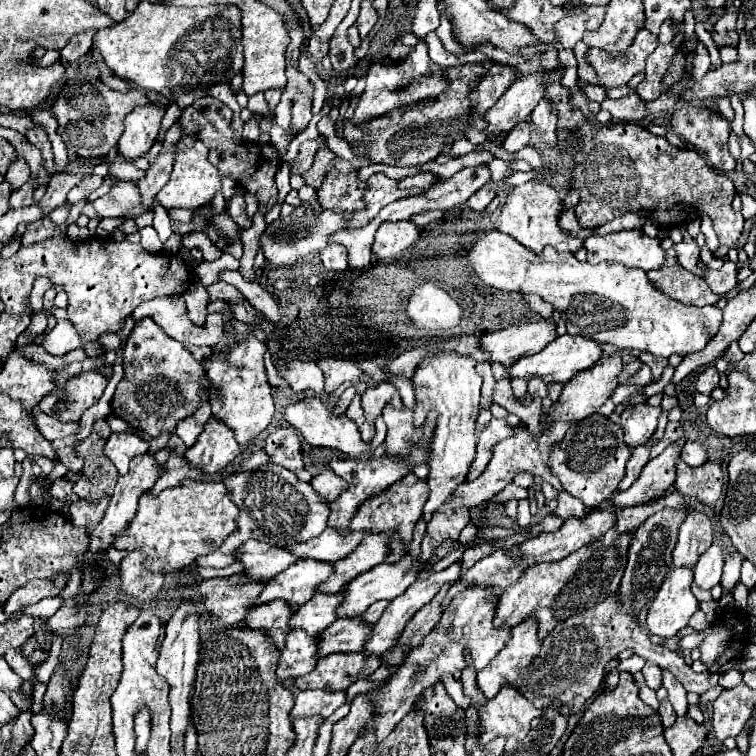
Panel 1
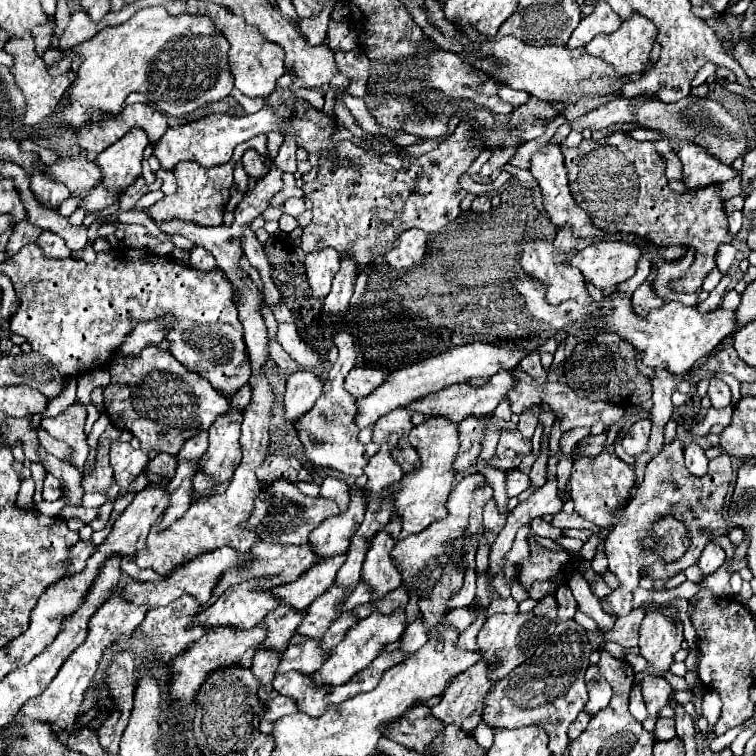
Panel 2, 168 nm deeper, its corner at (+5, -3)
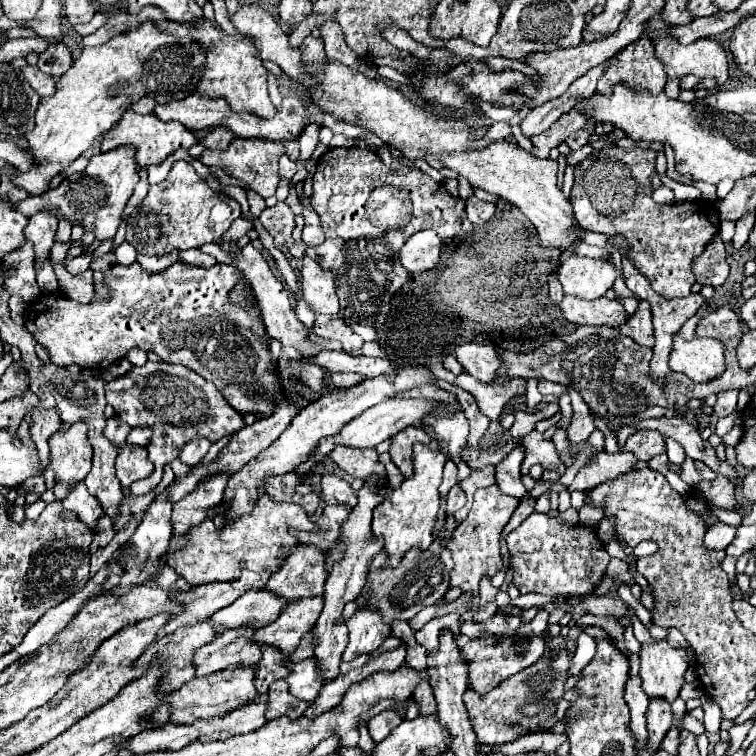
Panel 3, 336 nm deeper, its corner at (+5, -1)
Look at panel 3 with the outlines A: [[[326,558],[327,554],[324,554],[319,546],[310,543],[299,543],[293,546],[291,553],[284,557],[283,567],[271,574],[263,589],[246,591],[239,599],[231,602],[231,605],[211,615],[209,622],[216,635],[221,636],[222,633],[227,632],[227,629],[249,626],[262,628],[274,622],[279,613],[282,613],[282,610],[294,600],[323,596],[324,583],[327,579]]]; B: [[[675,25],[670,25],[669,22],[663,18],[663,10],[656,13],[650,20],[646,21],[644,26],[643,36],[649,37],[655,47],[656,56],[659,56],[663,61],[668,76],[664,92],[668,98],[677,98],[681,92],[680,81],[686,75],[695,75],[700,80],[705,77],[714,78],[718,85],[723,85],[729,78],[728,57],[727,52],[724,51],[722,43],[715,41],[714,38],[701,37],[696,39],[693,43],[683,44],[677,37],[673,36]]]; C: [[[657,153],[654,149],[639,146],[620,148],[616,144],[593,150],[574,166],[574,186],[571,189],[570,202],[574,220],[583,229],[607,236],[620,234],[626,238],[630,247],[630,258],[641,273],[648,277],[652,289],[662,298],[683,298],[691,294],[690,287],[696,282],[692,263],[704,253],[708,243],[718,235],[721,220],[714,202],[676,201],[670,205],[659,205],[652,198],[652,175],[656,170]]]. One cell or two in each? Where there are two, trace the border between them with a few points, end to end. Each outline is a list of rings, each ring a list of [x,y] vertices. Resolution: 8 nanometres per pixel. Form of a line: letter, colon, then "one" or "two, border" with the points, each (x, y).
A: two, border (263, 589), (266, 588), (276, 595), (292, 601)
B: one
C: one

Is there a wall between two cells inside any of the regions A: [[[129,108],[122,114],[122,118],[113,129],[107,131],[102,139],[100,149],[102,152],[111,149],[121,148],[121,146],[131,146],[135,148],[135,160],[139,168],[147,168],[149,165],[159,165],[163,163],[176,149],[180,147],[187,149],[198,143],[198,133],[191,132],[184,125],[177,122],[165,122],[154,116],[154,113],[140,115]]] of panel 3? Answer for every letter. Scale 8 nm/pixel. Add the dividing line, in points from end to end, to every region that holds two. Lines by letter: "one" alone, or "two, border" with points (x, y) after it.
A: one

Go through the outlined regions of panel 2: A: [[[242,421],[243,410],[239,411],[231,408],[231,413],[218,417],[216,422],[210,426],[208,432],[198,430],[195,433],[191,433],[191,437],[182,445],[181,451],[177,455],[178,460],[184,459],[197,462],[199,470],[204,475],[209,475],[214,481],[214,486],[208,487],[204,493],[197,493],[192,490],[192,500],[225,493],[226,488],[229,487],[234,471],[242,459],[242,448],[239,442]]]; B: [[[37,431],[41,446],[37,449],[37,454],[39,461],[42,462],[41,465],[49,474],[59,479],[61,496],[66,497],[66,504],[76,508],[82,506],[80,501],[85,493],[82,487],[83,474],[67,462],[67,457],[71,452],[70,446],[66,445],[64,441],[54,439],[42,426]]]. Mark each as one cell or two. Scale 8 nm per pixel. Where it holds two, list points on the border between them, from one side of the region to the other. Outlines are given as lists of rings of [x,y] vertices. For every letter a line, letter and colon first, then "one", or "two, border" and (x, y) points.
A: two, border (207, 432), (207, 448), (204, 454), (196, 461)
B: two, border (40, 447), (48, 453), (66, 460)

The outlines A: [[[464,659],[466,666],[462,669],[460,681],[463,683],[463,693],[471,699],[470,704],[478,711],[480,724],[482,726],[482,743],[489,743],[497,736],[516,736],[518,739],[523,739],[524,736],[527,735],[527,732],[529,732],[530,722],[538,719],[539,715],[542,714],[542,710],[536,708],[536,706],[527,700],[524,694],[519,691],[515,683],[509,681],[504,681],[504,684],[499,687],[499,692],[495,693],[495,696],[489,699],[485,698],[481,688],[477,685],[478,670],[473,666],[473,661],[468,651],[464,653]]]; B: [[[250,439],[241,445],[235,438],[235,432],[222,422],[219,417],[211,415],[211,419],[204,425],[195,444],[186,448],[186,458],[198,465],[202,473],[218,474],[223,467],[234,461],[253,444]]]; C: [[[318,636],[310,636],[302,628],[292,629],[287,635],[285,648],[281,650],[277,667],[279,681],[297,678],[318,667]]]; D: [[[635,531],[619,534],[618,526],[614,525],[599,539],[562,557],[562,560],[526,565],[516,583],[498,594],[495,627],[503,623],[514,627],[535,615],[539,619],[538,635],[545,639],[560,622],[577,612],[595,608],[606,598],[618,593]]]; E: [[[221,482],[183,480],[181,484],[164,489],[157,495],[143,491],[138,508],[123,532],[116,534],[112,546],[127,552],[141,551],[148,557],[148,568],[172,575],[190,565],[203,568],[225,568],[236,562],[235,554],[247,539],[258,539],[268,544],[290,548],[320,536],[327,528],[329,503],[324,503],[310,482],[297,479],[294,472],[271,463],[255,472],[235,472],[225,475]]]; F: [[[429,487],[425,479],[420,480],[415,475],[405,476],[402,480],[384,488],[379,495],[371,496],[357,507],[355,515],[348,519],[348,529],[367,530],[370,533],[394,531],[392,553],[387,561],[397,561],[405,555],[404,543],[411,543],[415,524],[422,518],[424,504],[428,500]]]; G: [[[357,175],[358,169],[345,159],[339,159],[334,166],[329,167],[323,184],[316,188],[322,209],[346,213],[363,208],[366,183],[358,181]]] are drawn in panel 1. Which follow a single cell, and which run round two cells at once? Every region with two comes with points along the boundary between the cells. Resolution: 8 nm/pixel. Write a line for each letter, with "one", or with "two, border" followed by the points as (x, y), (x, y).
A: one
B: one
C: one
D: one
E: two, border (221, 483), (238, 510), (235, 528), (218, 548), (199, 555), (193, 564)
F: one
G: one

